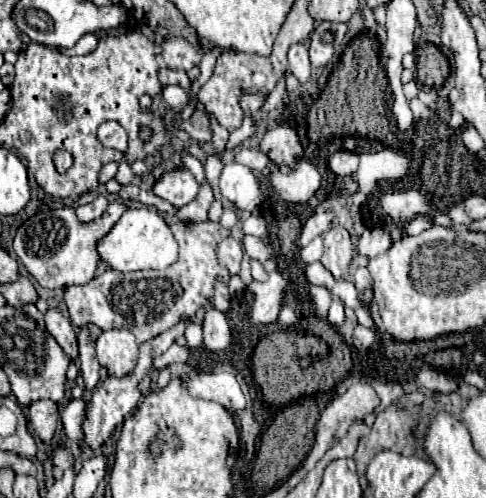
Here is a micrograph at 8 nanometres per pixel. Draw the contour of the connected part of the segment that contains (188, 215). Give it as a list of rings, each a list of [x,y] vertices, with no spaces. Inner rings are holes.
[[[204,179],[204,181],[200,183],[200,193],[198,193],[198,197],[196,197],[192,203],[180,207],[180,209],[176,211],[176,215],[178,215],[180,221],[194,221],[194,223],[206,221],[206,219],[208,219],[208,209],[210,209],[212,203],[214,203],[214,193],[212,193],[210,183]]]

